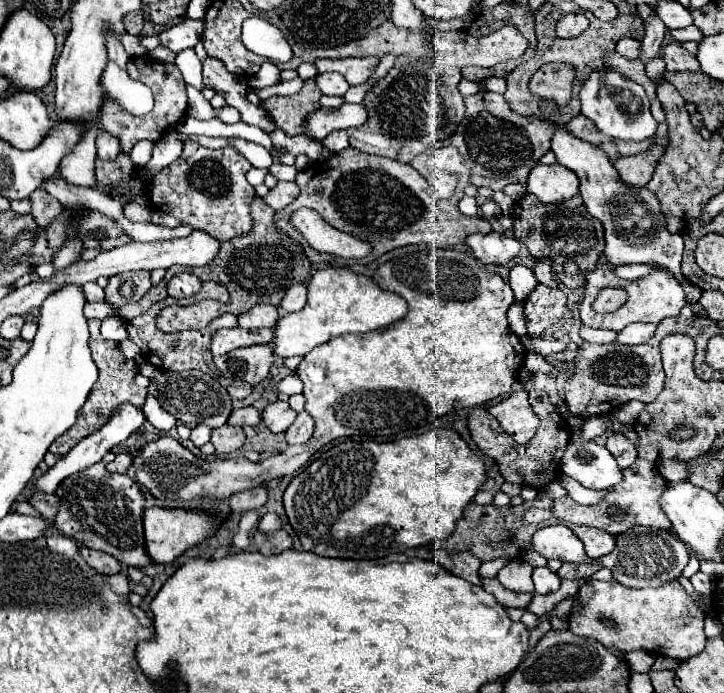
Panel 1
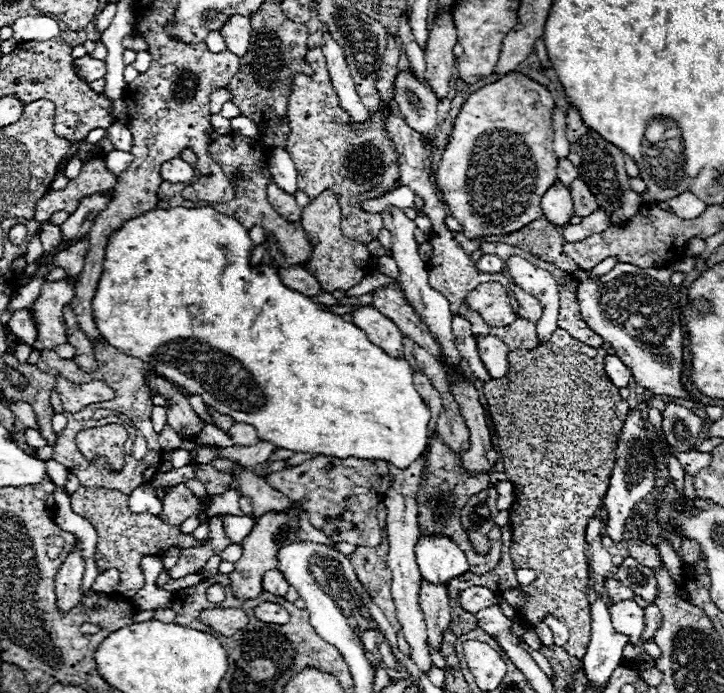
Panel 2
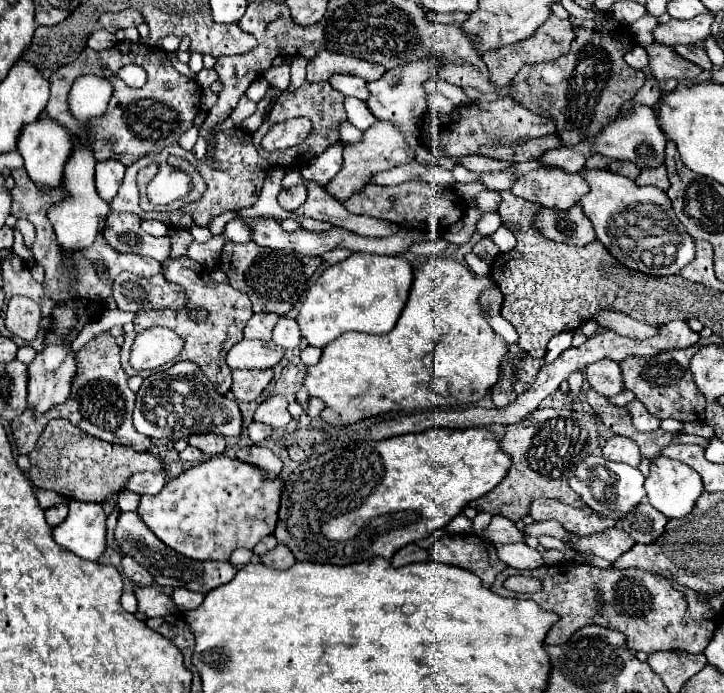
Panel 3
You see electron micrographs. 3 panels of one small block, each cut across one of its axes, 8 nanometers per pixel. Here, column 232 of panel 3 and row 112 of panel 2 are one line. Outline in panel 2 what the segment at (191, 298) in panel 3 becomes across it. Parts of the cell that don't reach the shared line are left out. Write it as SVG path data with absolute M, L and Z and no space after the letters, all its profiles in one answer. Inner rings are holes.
M310 48L306 52L306 62L314 68L314 76L296 74L294 88L292 88L292 94L290 94L290 100L288 100L290 136L288 136L288 146L286 148L288 148L288 152L290 152L290 156L292 156L294 164L296 164L296 170L298 170L298 188L302 192L306 192L306 196L310 200L316 198L318 192L332 190L336 194L336 198L338 198L340 208L342 208L342 232L344 232L344 236L354 238L354 240L358 240L362 244L372 242L372 240L376 240L378 232L382 230L382 216L380 214L366 214L360 208L360 204L364 200L368 200L368 198L382 196L384 192L390 192L400 184L394 146L392 146L390 138L384 132L380 116L372 114L368 122L356 124L356 128L350 124L350 118L338 106L338 96L336 96L336 92L332 88L322 50Z

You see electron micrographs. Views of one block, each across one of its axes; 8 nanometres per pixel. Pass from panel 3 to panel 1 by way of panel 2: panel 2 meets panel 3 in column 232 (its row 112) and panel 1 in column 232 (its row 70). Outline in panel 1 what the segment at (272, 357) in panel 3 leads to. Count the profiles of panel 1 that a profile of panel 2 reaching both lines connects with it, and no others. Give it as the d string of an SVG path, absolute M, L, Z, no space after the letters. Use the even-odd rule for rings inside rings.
M224 328L218 330L212 338L212 354L222 356L234 348L254 346L254 344L272 344L274 332L270 328L260 330L244 330L244 328Z

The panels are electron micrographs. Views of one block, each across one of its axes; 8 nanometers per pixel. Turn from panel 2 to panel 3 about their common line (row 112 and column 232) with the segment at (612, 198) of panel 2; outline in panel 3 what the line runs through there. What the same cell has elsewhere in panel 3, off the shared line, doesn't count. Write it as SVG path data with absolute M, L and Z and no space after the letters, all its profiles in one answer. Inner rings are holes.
M136 512L120 514L118 526L116 526L116 542L122 548L122 556L134 556L138 562L142 562L142 566L146 566L146 570L150 570L150 574L154 576L154 582L158 586L186 588L192 592L208 594L210 590L230 582L238 572L230 562L198 562L198 560L190 560L190 558L174 552L148 530L148 526L142 522L142 518Z

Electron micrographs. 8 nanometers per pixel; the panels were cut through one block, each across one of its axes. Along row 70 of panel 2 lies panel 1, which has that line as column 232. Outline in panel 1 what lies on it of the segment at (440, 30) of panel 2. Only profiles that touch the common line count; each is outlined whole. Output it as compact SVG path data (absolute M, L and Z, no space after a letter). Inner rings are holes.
M224 424L222 428L212 430L212 440L210 442L214 444L218 454L232 454L232 452L242 448L242 444L246 442L246 436L244 436L242 428Z

